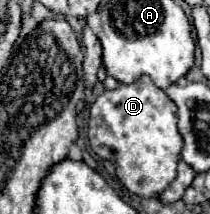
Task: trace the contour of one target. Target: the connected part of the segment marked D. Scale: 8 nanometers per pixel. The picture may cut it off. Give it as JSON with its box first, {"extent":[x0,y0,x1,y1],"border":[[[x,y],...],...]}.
{"extent":[89,77,181,197],"border":[[[141,77],[131,85],[119,85],[113,91],[103,91],[91,105],[89,143],[99,157],[115,165],[119,181],[131,193],[155,197],[177,175],[181,153],[177,105],[149,77]]]}

